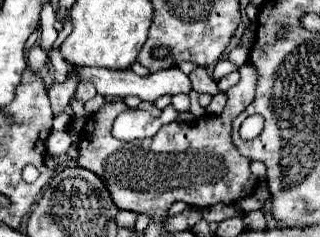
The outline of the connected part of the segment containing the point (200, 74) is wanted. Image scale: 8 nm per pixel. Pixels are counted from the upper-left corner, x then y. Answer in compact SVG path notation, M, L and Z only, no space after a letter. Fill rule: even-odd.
M198 66L196 70L192 70L190 72L190 82L192 82L192 88L196 90L196 92L208 92L208 94L218 94L218 84L208 76L208 72L206 72L206 68L202 68L202 66Z

